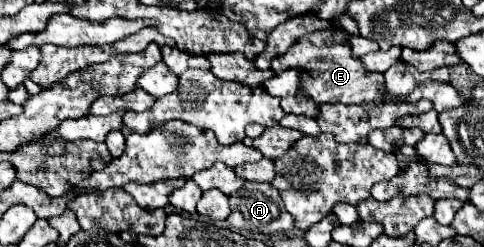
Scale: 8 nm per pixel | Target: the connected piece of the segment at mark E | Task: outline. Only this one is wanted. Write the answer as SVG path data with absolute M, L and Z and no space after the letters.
M324 29L324 31L316 31L312 35L306 35L304 39L300 39L300 43L296 43L296 47L292 47L292 51L280 55L280 59L272 61L272 69L274 71L284 71L286 67L290 69L300 69L300 89L318 105L322 103L344 103L344 105L352 105L352 103L384 103L384 91L386 91L384 77L382 73L372 73L368 71L362 61L358 57L352 55L350 51L350 43L346 41L344 35L336 35L336 29Z

